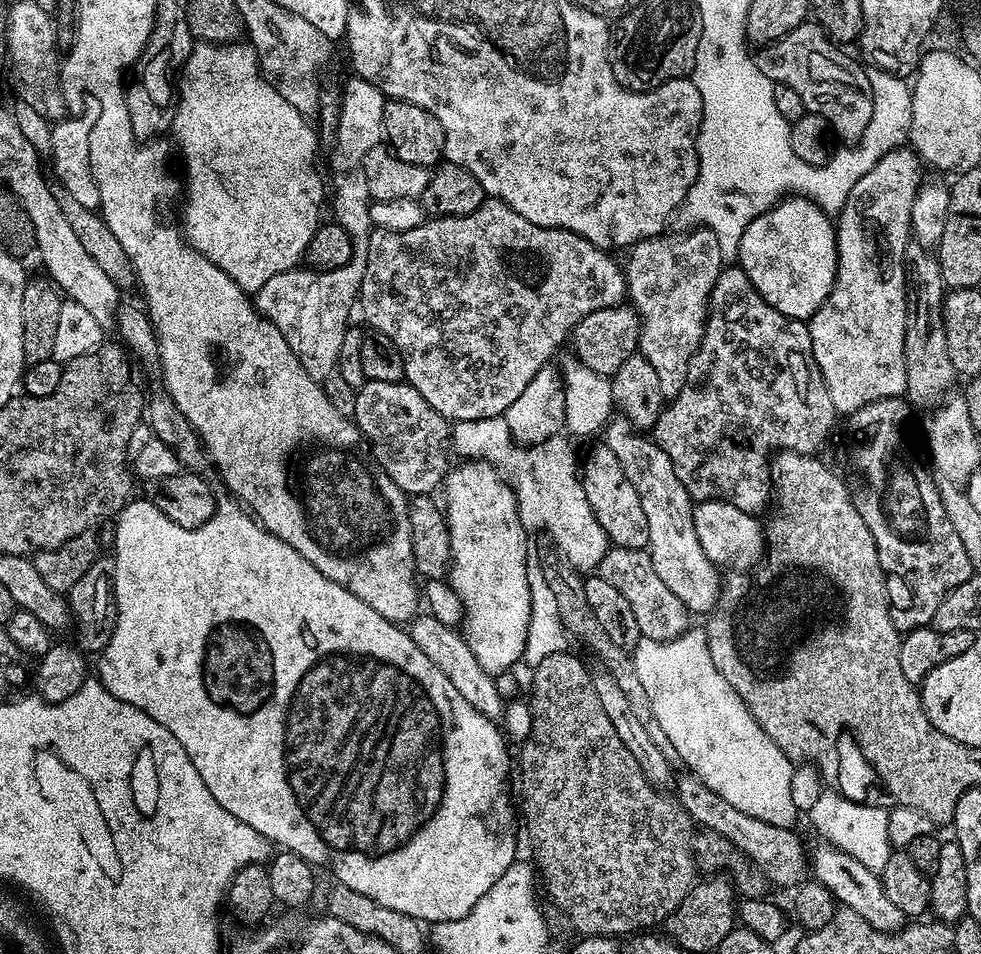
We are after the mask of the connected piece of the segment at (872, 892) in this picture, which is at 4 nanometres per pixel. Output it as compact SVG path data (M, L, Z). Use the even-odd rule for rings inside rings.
M820 842L817 845L810 852L811 875L819 884L826 885L843 907L854 910L866 922L870 922L870 926L883 932L899 931L905 925L906 917L887 897L877 873L866 869L858 858L850 858L850 854L838 851L833 844Z

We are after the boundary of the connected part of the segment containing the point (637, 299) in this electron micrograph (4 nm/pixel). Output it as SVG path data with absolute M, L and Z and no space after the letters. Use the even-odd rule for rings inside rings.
M696 226L684 230L681 236L668 235L632 245L626 252L628 265L625 263L622 271L627 299L640 313L639 355L654 366L658 382L662 382L662 394L671 398L679 394L688 380L690 358L704 337L716 279L726 261L714 230Z

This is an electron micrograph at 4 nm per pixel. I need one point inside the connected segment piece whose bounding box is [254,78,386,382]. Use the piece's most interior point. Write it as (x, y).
(311, 309)

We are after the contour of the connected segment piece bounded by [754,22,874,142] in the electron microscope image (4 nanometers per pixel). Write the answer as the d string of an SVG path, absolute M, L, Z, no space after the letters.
M816 22L800 24L790 34L783 36L781 40L775 40L773 44L765 44L755 53L754 59L758 70L766 74L774 82L790 86L790 90L796 91L798 98L802 98L805 109L810 112L818 112L822 118L828 120L829 129L841 136L841 141L855 142L862 138L866 126L870 126L870 118L874 114L872 87L867 71L859 68L841 45L833 42L826 35L823 28Z

